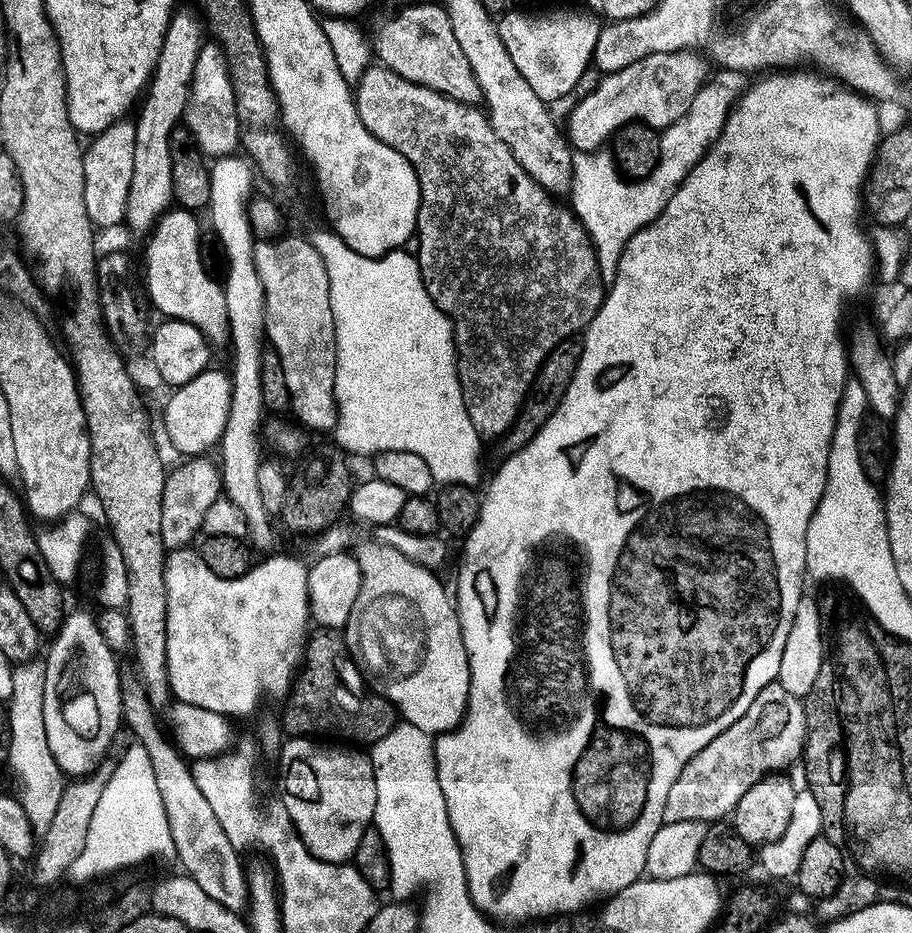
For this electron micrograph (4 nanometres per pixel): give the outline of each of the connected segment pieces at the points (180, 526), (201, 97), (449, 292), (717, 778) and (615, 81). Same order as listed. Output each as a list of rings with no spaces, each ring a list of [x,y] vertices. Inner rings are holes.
[[[209,455],[189,457],[178,468],[167,473],[162,496],[161,533],[167,551],[175,552],[186,547],[203,529],[206,512],[222,496],[222,478],[217,461]]]
[[[215,42],[205,43],[198,54],[198,62],[194,62],[192,93],[188,96],[183,123],[205,157],[231,156],[240,148],[240,119],[236,117],[236,99],[228,77],[228,59]]]
[[[381,64],[371,65],[360,76],[356,87],[354,99],[363,125],[383,144],[402,154],[410,162],[419,178],[420,206],[416,215],[414,255],[420,266],[420,277],[424,280],[430,298],[448,315],[448,319],[452,322],[452,338],[456,342],[456,353],[459,358],[456,361],[456,369],[460,378],[460,389],[464,395],[466,414],[476,433],[482,438],[487,437],[488,428],[501,427],[500,429],[503,429],[505,427],[504,420],[500,417],[503,412],[508,412],[508,416],[512,418],[518,414],[520,404],[528,395],[528,390],[533,382],[536,381],[538,370],[544,365],[544,359],[563,340],[571,340],[577,333],[587,328],[600,309],[600,304],[606,295],[606,286],[600,277],[600,267],[596,261],[596,251],[592,249],[592,239],[588,237],[587,230],[567,207],[559,208],[552,201],[555,199],[550,193],[542,186],[538,186],[538,182],[534,182],[534,178],[530,178],[530,174],[526,174],[526,170],[522,170],[522,166],[516,161],[514,154],[510,154],[506,142],[502,142],[502,138],[498,138],[498,134],[494,134],[487,115],[479,107],[454,102],[450,98],[438,94],[437,91],[418,86],[416,83],[402,78],[401,75],[394,74]],[[472,380],[480,389],[472,388]]]
[[[779,682],[767,684],[750,702],[750,710],[734,722],[718,738],[714,738],[678,774],[674,786],[670,788],[670,795],[666,798],[666,810],[664,811],[664,823],[670,822],[702,822],[711,825],[712,820],[720,820],[731,817],[732,811],[742,802],[742,796],[760,779],[769,773],[779,773],[781,770],[788,770],[792,763],[803,757],[804,749],[808,742],[808,727],[806,726],[806,714],[804,713],[804,702],[801,697],[790,694]]]
[[[692,50],[650,54],[630,62],[630,66],[622,70],[601,75],[596,89],[586,93],[573,106],[568,116],[568,128],[566,124],[567,139],[580,152],[596,152],[627,124],[647,124],[657,130],[669,128],[687,114],[690,102],[694,102],[694,94],[698,94],[704,85],[703,59],[703,55]]]

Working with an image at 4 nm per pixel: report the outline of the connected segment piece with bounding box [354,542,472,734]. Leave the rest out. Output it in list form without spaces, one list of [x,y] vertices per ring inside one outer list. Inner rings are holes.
[[[370,542],[358,548],[354,557],[360,567],[360,589],[368,592],[368,596],[380,596],[380,592],[400,592],[400,596],[412,596],[412,600],[420,604],[424,620],[428,620],[428,664],[424,664],[424,668],[420,668],[420,672],[416,672],[408,684],[392,688],[389,705],[395,711],[397,708],[407,723],[418,726],[418,730],[423,732],[445,734],[456,731],[468,710],[468,698],[472,695],[472,671],[462,634],[452,636],[452,624],[442,624],[442,628],[436,626],[436,587],[442,583],[441,577],[381,543]],[[436,630],[442,630],[440,638],[436,638]]]

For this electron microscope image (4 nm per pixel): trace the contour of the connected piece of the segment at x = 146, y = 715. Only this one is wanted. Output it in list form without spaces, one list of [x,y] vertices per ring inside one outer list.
[[[138,682],[128,683],[123,687],[123,710],[121,717],[126,728],[132,732],[139,747],[147,752],[151,769],[162,796],[163,809],[166,810],[170,834],[174,846],[175,859],[179,859],[183,873],[214,901],[231,912],[245,913],[249,907],[248,879],[246,868],[243,868],[241,855],[230,845],[230,840],[223,833],[218,818],[208,805],[200,789],[194,782],[189,763],[181,755],[179,749],[163,736],[154,710]]]

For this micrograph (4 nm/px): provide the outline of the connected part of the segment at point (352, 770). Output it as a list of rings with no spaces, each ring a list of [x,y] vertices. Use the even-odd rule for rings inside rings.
[[[312,738],[285,739],[279,747],[278,758],[280,758],[280,784],[284,787],[285,798],[288,799],[284,804],[285,809],[283,808],[283,811],[288,819],[292,821],[292,827],[299,834],[300,841],[308,847],[312,856],[317,856],[322,862],[327,864],[349,863],[355,857],[358,850],[358,842],[362,842],[362,834],[366,834],[366,830],[373,823],[376,815],[376,779],[374,778],[371,759],[365,753],[363,756],[360,750],[353,750],[348,746],[321,746]]]

